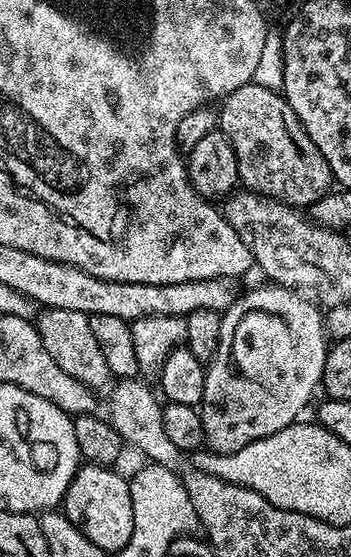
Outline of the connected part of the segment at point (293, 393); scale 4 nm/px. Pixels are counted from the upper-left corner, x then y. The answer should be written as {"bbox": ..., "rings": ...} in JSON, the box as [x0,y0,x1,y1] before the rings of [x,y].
{"bbox":[198,286,330,455],"rings":[[[265,286],[256,287],[245,295],[243,292],[233,306],[223,312],[220,344],[204,372],[206,394],[198,404],[200,424],[204,430],[205,444],[218,455],[232,455],[238,449],[262,437],[270,437],[270,433],[278,433],[297,422],[324,377],[330,346],[328,332],[324,329],[325,312],[299,290]]]}

